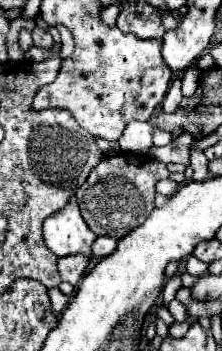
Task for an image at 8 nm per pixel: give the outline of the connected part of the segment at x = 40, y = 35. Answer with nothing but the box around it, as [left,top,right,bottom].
[31,26,53,48]

